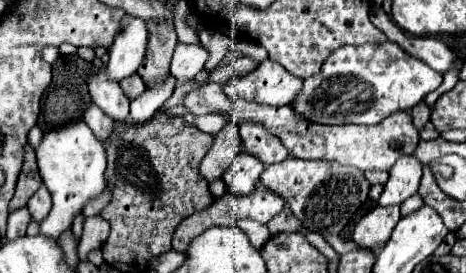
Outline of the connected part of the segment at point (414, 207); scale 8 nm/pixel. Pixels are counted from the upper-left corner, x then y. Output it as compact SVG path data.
M417 193L416 195L407 199L400 206L400 214L401 217L406 217L406 215L410 215L410 213L414 213L423 205L423 200L421 196Z

